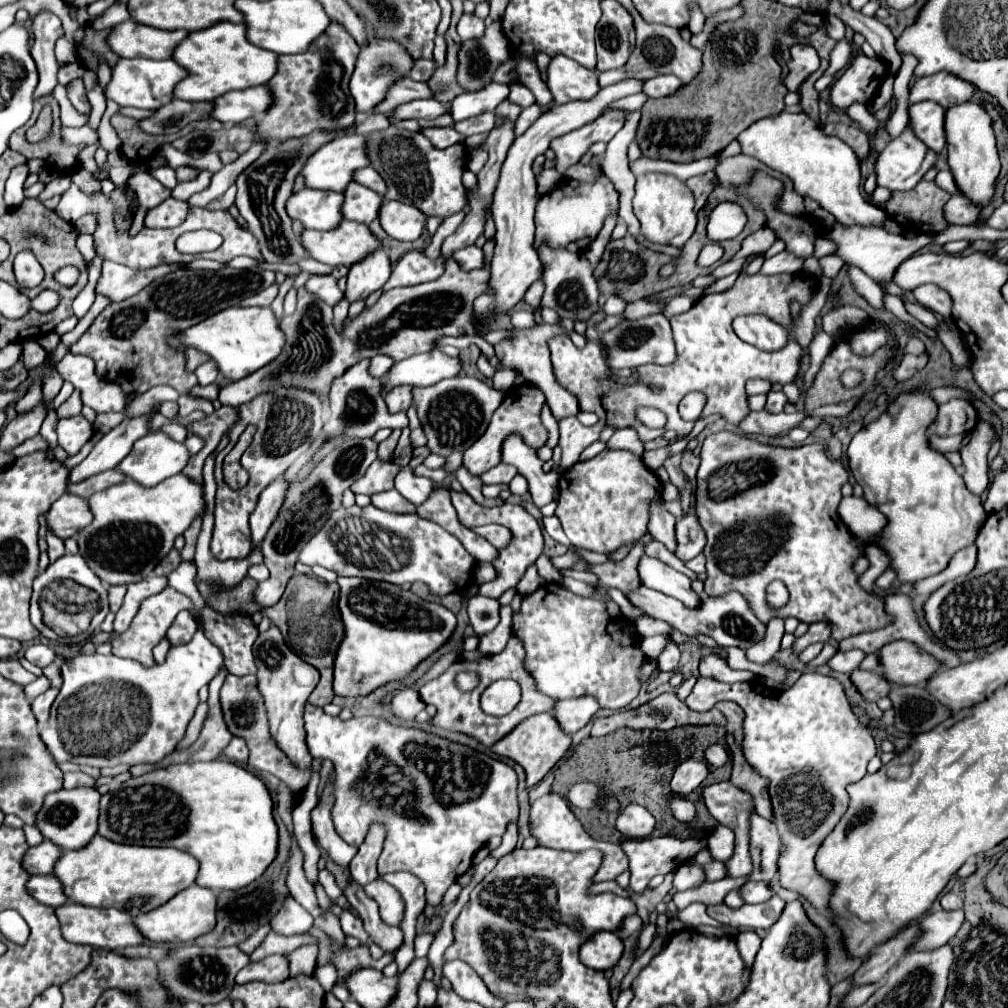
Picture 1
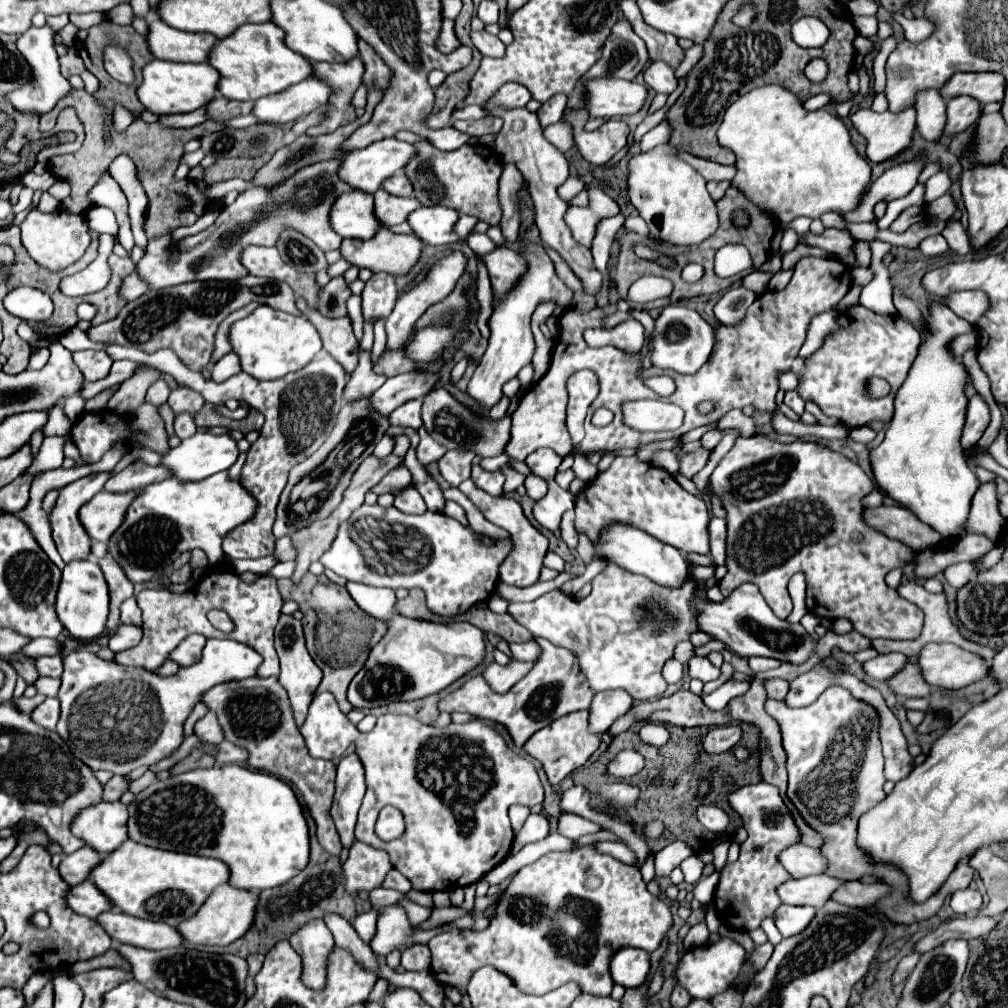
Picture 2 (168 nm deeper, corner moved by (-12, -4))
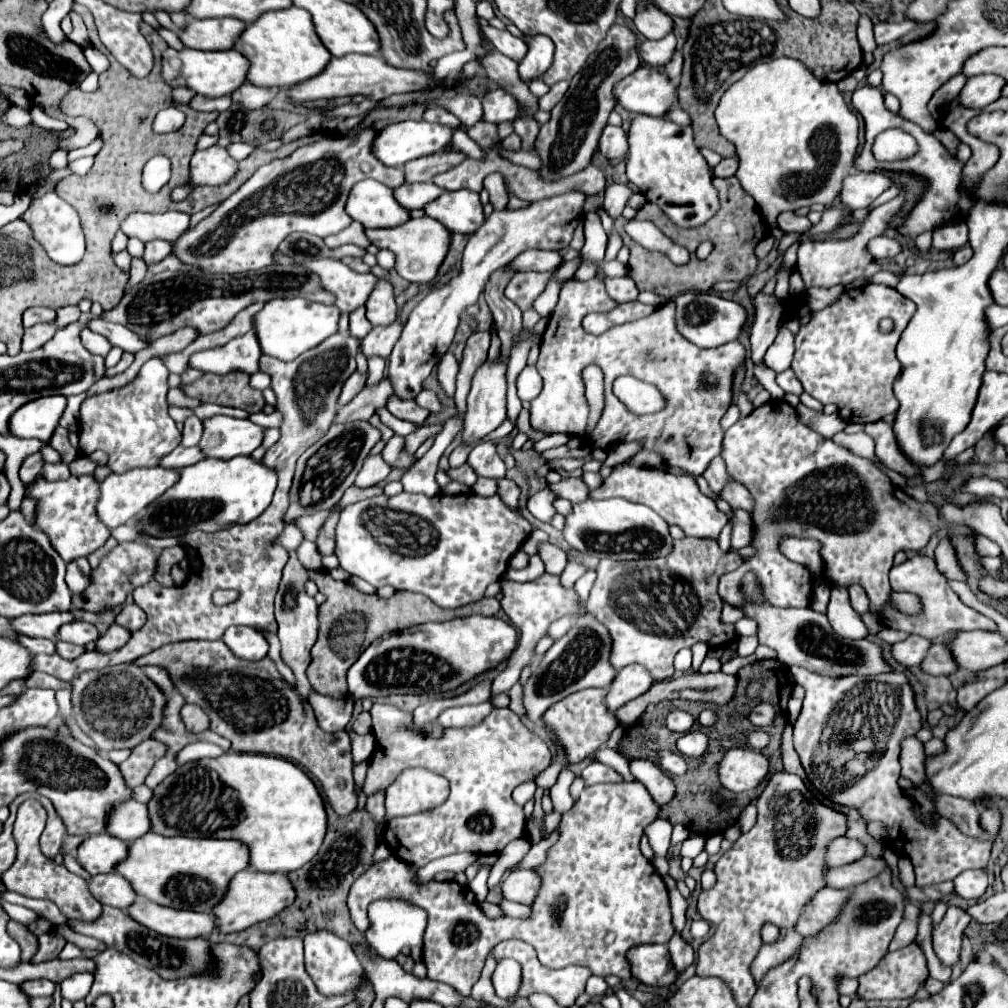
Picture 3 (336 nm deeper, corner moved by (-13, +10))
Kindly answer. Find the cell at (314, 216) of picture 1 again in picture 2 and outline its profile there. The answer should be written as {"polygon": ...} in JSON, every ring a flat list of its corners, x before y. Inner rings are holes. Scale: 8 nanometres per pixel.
{"polygon":[[366,192,342,194,332,206,330,222,342,238,360,240,376,236,376,228,382,226,374,214,374,198]]}

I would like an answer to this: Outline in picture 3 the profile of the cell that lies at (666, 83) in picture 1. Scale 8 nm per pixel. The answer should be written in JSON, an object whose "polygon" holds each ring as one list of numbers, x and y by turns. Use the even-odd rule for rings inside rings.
{"polygon":[[667,34,661,40,643,40,639,44,639,54,649,66,665,66,673,58,675,42,677,40,673,34]]}

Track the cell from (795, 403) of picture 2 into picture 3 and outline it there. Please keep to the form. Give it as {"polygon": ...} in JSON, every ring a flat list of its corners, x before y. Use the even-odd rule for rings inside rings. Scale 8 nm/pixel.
{"polygon":[[785,370,785,372,777,374,777,384,779,384,785,392,791,392,791,394,797,394,797,396,803,394,803,386,801,386,801,382,795,378,793,370]]}

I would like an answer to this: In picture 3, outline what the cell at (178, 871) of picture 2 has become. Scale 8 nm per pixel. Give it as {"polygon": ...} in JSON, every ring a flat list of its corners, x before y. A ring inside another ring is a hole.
{"polygon":[[153,832,137,838,129,844,129,854,115,866,115,872,127,878,127,882,151,902,169,908,209,912,215,906,229,884,229,878,249,866,247,846,237,840,215,838,165,838]]}

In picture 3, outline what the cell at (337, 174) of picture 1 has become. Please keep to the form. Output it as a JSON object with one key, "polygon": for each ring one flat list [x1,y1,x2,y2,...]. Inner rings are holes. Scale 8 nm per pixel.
{"polygon":[[397,122,385,126,373,140,371,152,385,166,403,166,423,154,439,152,451,142,451,128,429,122]]}

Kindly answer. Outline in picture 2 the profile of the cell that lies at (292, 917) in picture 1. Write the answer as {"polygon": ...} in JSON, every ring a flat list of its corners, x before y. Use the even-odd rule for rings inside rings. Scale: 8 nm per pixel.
{"polygon":[[312,920,304,928,300,928,290,938,292,948,302,958,302,982,310,990,324,990,326,984,326,964,328,956,334,948,332,934,322,920]]}

